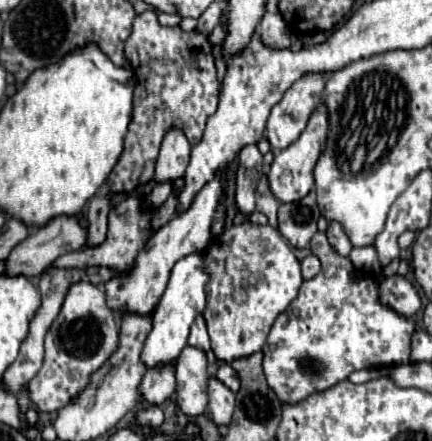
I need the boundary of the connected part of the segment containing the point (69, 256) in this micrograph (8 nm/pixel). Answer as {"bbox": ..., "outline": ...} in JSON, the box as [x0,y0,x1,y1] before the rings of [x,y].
{"bbox":[53,197,153,271],"outline":[[[127,197],[125,201],[121,201],[117,207],[111,209],[109,213],[109,229],[107,229],[107,239],[103,245],[89,249],[89,247],[81,247],[79,251],[73,253],[65,253],[59,259],[55,259],[53,267],[77,267],[77,269],[85,269],[89,267],[89,263],[93,265],[105,265],[111,267],[115,271],[127,271],[131,267],[131,263],[135,261],[139,249],[145,245],[145,241],[151,237],[151,229],[149,229],[149,219],[153,213],[143,213],[139,209],[141,205],[141,197]]]}

